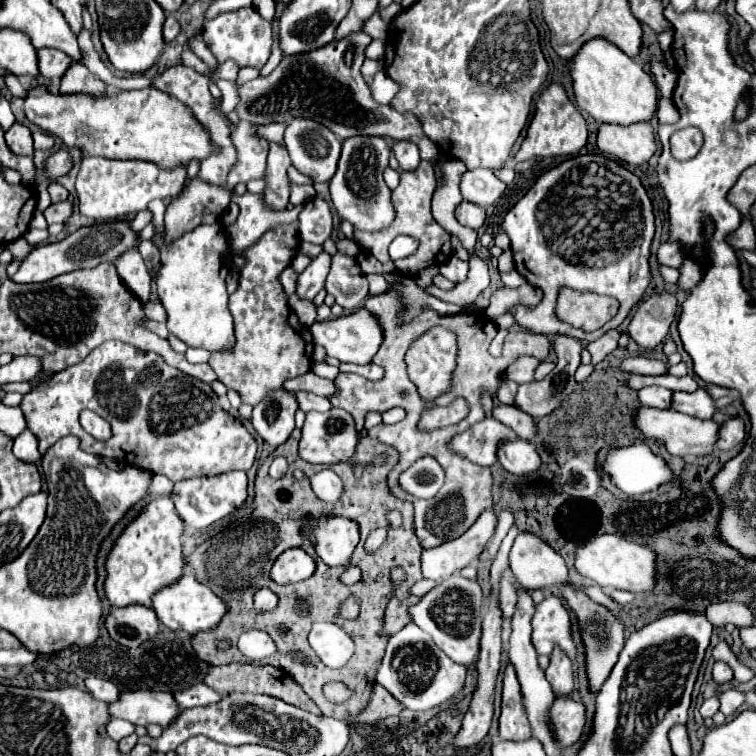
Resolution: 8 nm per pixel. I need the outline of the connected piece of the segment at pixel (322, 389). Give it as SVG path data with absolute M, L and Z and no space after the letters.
M313 372L303 374L301 378L293 378L293 380L285 382L285 386L283 386L283 388L293 390L293 392L297 392L297 390L313 392L313 394L317 394L317 396L325 396L325 398L331 398L331 396L335 396L335 394L339 392L339 390L337 390L337 386L335 386L331 380L321 378L321 376L313 374Z

